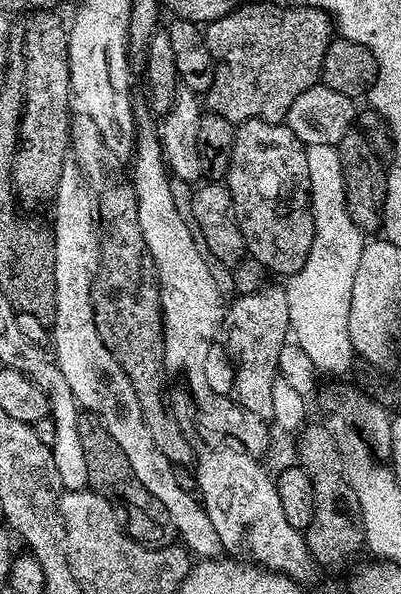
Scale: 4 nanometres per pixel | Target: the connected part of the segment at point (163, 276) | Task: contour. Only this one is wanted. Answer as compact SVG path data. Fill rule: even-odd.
M149 126L142 128L137 146L135 142L132 162L131 181L135 200L139 204L139 228L143 232L145 247L155 267L157 288L161 292L161 319L165 322L166 371L185 370L185 378L189 381L188 393L194 403L197 401L197 406L201 409L201 422L207 429L223 434L219 436L228 436L245 447L250 454L261 456L269 446L266 419L255 416L235 404L231 406L231 420L227 423L227 402L223 395L213 391L201 364L201 358L209 354L213 337L216 334L218 337L223 326L223 297L207 270L204 256L199 252L198 239L186 215L176 210L171 178L167 173L165 158L161 155L161 139L154 127L153 130Z

